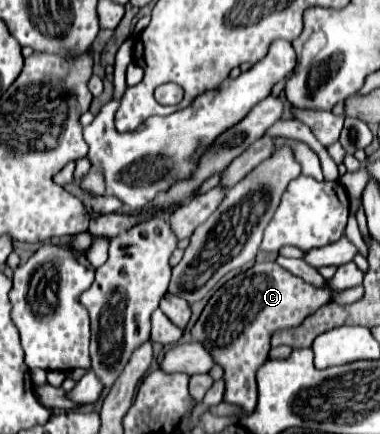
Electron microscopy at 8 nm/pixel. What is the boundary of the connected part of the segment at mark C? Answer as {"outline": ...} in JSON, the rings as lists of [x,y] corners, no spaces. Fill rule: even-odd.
{"outline":[[[254,263],[244,273],[226,281],[206,303],[202,315],[190,329],[192,339],[202,343],[212,355],[214,363],[224,369],[224,401],[240,405],[244,415],[252,413],[256,407],[256,371],[268,361],[270,339],[276,331],[300,325],[308,315],[312,315],[322,305],[330,303],[332,291],[342,291],[348,287],[362,285],[364,273],[356,263],[340,265],[336,275],[328,281],[328,287],[312,287],[300,277],[280,269],[274,263]]]}

